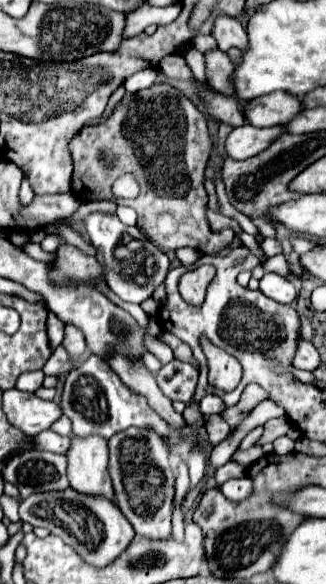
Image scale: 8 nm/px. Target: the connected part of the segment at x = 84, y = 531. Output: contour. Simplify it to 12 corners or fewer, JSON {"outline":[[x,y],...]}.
{"outline":[[71,487],[29,495],[21,521],[105,567],[135,535],[115,501]]}

